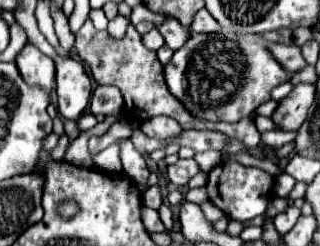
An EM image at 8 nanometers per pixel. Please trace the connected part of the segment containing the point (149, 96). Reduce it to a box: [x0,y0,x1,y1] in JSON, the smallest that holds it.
[75,19,259,147]

